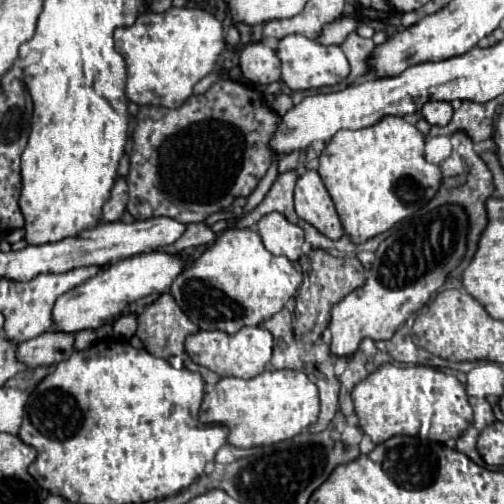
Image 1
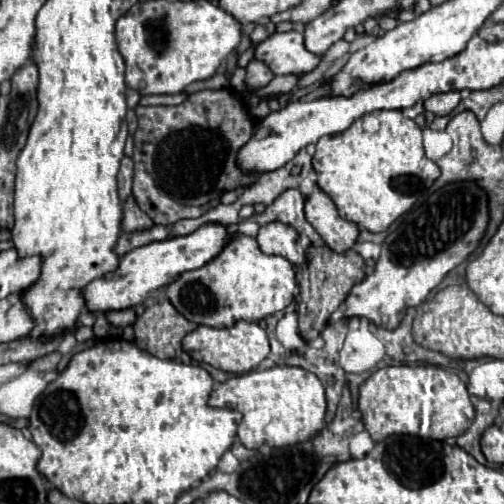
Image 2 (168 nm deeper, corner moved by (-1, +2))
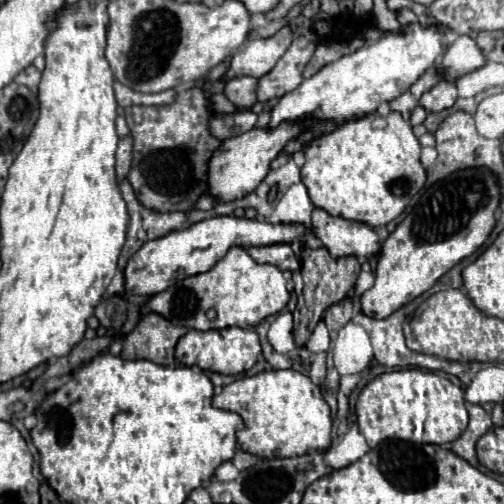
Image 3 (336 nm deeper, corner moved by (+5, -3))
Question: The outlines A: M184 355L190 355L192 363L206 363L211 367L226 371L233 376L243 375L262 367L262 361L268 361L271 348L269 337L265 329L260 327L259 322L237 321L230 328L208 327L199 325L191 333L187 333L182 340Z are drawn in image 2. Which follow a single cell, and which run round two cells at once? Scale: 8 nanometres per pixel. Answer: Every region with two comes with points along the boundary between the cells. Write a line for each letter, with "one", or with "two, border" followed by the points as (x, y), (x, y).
A: one

